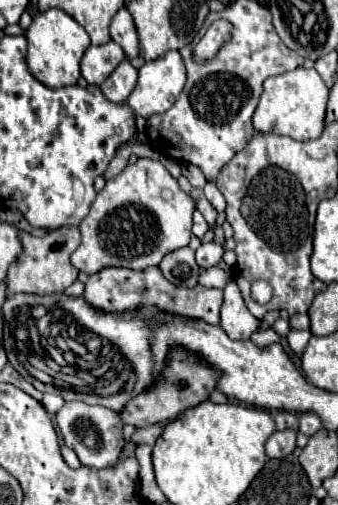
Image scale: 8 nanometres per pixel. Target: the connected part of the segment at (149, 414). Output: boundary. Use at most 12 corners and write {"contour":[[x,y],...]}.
{"contour":[[174,348],[162,380],[132,398],[124,424],[174,420],[208,400],[220,374]]}

